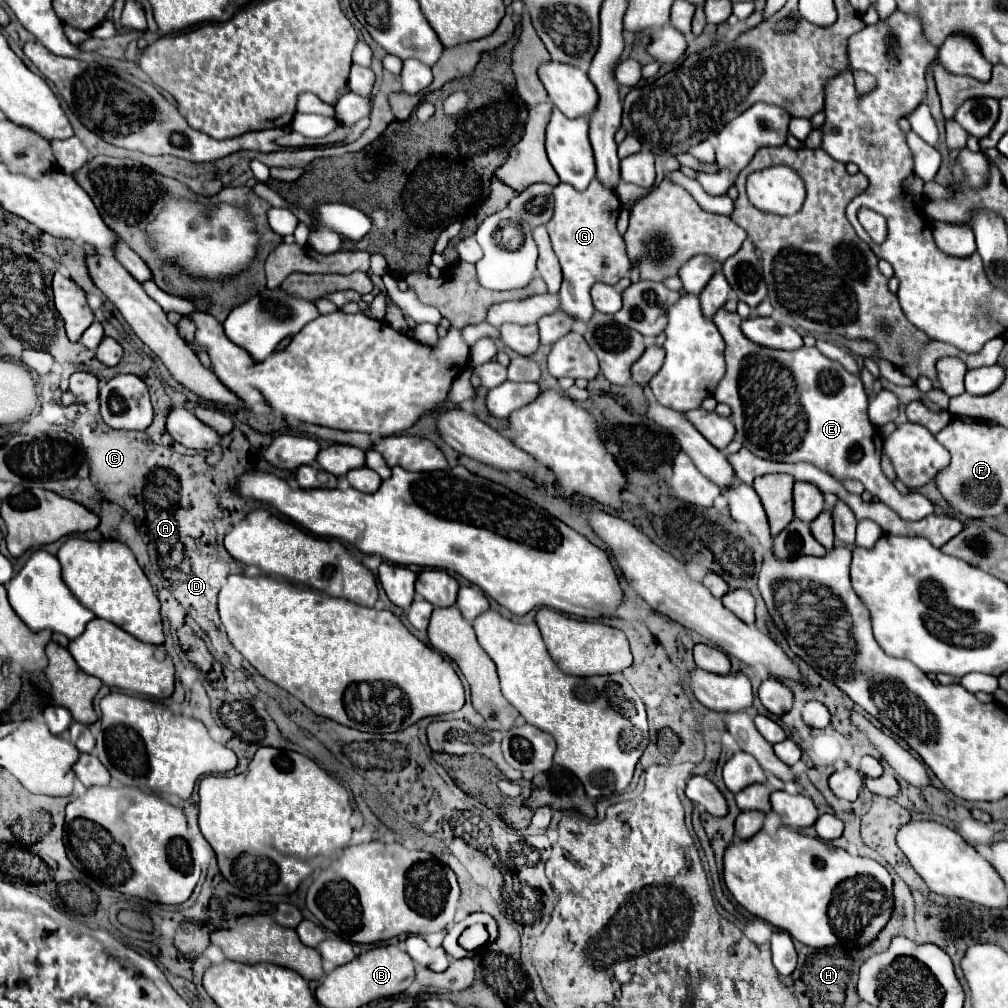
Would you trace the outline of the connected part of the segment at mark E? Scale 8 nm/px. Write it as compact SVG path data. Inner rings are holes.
M719 310L713 322L727 344L727 372L715 390L715 400L731 408L737 438L745 438L743 446L747 450L767 460L811 462L839 480L859 480L867 492L877 496L903 520L921 520L933 514L933 504L923 494L901 494L883 474L881 450L875 446L877 428L867 416L867 394L859 376L823 356L817 348L771 350L751 342L741 332L739 314ZM787 388L795 390L799 398L787 398Z

